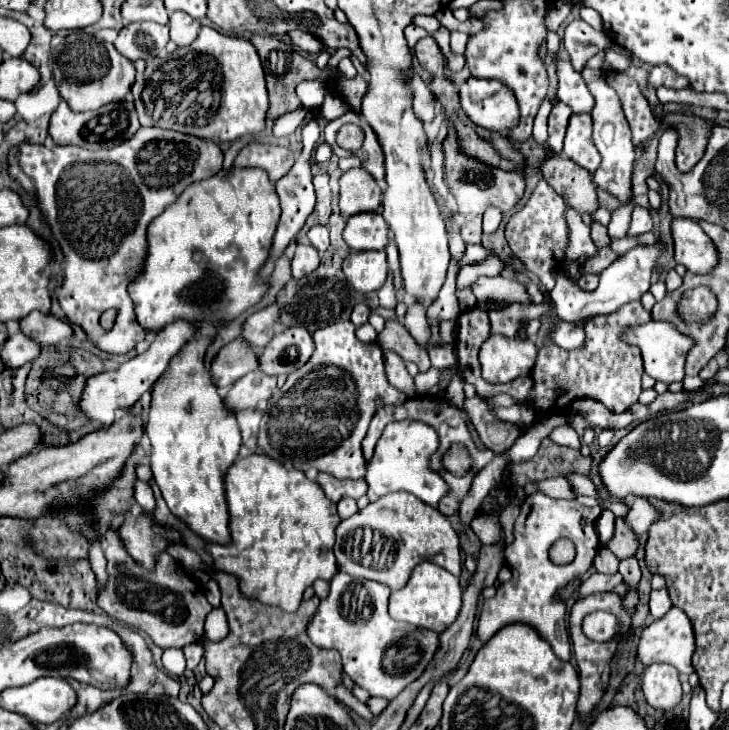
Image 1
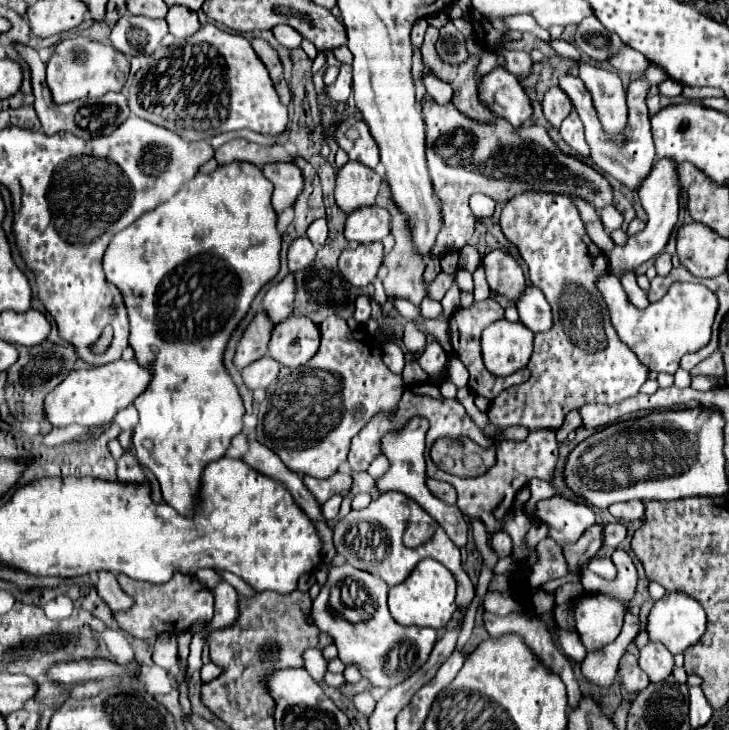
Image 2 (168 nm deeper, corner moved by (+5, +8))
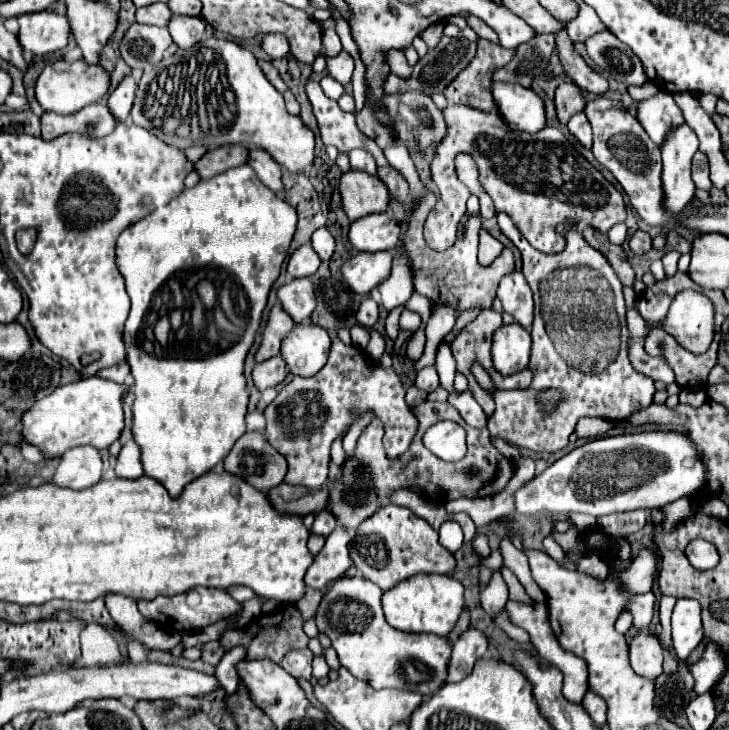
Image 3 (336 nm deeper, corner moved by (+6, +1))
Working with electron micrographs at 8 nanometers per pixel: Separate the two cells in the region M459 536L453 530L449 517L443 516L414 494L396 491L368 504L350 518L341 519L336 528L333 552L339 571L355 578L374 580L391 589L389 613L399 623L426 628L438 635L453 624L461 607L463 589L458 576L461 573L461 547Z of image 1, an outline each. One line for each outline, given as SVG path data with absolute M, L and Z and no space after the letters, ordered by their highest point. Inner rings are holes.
M396 491L371 502L350 518L341 519L336 528L333 552L335 553L339 571L346 572L346 574L350 574L355 578L380 582L390 587L391 591L395 591L406 586L416 565L425 561L438 564L438 566L446 568L448 572L455 576L460 576L462 562L458 537L451 526L449 517L443 516L437 508L425 504L414 494Z
M430 561L421 562L412 571L408 583L400 590L391 591L389 613L399 623L412 624L414 627L426 628L438 635L453 624L461 607L463 589L459 578L446 568Z

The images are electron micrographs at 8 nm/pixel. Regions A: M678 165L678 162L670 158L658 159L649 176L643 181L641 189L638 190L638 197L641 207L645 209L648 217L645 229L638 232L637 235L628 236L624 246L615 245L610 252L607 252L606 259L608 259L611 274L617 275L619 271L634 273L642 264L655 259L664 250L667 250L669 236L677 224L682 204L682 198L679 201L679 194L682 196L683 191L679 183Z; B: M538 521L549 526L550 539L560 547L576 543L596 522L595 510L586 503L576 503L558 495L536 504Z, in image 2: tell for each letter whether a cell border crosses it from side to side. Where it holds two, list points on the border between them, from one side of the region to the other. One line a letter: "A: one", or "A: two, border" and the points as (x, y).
A: one
B: one

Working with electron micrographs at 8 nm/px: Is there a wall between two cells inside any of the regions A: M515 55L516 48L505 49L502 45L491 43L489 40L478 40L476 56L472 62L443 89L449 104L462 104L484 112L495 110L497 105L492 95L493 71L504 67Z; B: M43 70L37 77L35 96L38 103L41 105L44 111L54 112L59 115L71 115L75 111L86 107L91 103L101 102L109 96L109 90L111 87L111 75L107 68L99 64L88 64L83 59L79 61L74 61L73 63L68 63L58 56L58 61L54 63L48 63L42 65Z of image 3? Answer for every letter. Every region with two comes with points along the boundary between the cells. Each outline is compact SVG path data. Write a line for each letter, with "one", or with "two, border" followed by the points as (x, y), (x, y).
A: one
B: one

